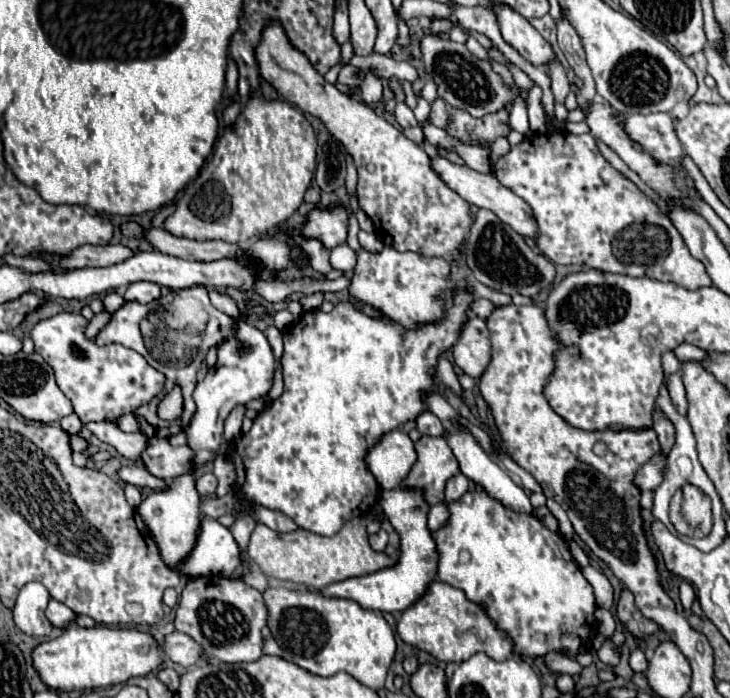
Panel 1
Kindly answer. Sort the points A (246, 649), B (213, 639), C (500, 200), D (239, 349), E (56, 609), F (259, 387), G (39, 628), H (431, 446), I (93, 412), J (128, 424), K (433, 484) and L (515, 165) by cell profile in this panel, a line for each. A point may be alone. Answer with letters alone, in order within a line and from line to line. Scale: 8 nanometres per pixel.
A B
C
D F
E
G
H K
I
J
L

